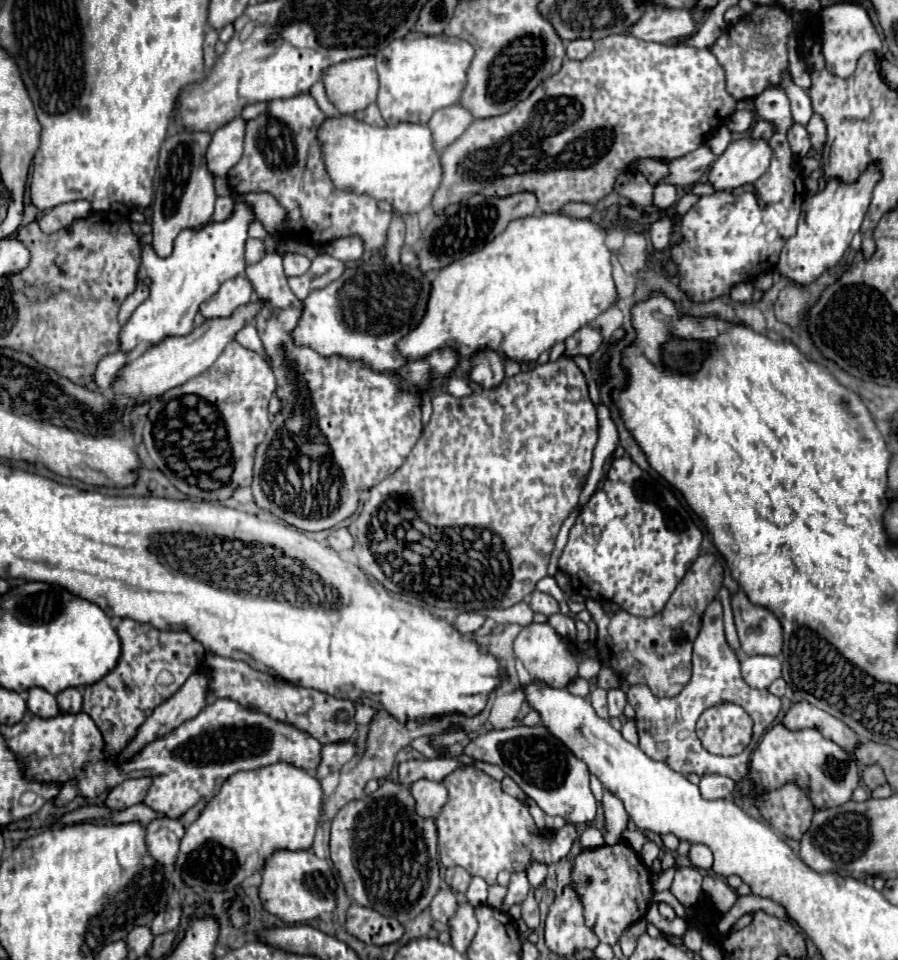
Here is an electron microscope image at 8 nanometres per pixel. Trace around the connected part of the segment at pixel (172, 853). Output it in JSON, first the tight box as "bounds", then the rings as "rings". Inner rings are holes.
{"bounds":[146,817,184,865],"rings":[[[158,817],[146,825],[146,849],[162,865],[176,861],[178,845],[184,835],[184,827],[178,819]]]}

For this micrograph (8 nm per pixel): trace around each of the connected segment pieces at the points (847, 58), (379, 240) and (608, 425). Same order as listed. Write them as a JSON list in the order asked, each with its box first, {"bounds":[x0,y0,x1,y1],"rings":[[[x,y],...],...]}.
[{"bounds":[818,3,882,79],"rings":[[[836,3],[828,9],[822,9],[820,17],[818,17],[818,23],[820,23],[822,37],[824,37],[822,55],[824,55],[824,61],[826,61],[826,69],[832,71],[832,75],[836,75],[836,77],[848,79],[854,73],[858,59],[866,51],[880,53],[882,41],[880,41],[876,29],[872,25],[868,13],[854,3]]]},{"bounds":[228,93,392,251],"rings":[[[308,93],[272,101],[266,113],[246,123],[244,153],[242,159],[228,171],[228,183],[234,191],[242,193],[272,193],[286,209],[286,235],[290,239],[308,245],[328,245],[342,237],[360,237],[364,251],[382,249],[392,213],[380,211],[376,199],[370,195],[358,195],[334,187],[326,173],[317,139],[317,128],[325,119],[326,116]]]},{"bounds":[580,405,618,505],"rings":[[[600,405],[598,407],[598,421],[600,421],[600,429],[598,429],[598,443],[596,443],[596,449],[594,449],[594,459],[592,459],[592,469],[588,473],[588,479],[586,479],[586,485],[582,489],[582,495],[580,495],[580,505],[584,505],[588,501],[588,497],[600,489],[600,485],[604,483],[604,477],[608,473],[608,465],[612,461],[612,455],[614,455],[614,449],[618,445],[618,431],[616,431],[616,425],[612,423],[610,419],[610,411]]]}]

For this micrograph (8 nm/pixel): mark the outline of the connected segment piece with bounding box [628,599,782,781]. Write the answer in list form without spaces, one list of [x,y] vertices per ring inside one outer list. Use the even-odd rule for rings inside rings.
[[[714,599],[708,609],[702,615],[702,629],[694,641],[694,671],[690,683],[684,687],[684,691],[678,697],[656,697],[648,689],[648,685],[632,685],[628,689],[628,703],[636,711],[636,729],[638,729],[638,747],[656,761],[664,761],[670,769],[676,769],[682,775],[688,773],[718,773],[726,775],[734,781],[740,781],[748,773],[748,763],[750,763],[750,753],[756,749],[758,741],[762,739],[764,731],[774,723],[776,715],[780,713],[782,701],[780,697],[772,695],[770,691],[758,691],[752,689],[744,683],[740,675],[740,663],[734,651],[728,647],[726,637],[724,637],[724,623],[722,623],[722,603]],[[720,701],[732,701],[742,705],[750,717],[754,719],[754,739],[752,743],[744,749],[744,753],[736,757],[720,757],[720,755],[710,755],[698,741],[694,733],[696,719],[706,707],[718,705]]]

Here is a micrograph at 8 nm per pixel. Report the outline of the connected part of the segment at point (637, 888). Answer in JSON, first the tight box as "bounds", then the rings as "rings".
{"bounds":[572,843,654,941],"rings":[[[626,843],[602,845],[596,849],[584,849],[576,855],[572,867],[572,889],[576,891],[582,907],[586,925],[596,933],[600,941],[618,941],[622,931],[632,923],[640,921],[654,897],[648,869]]]}

